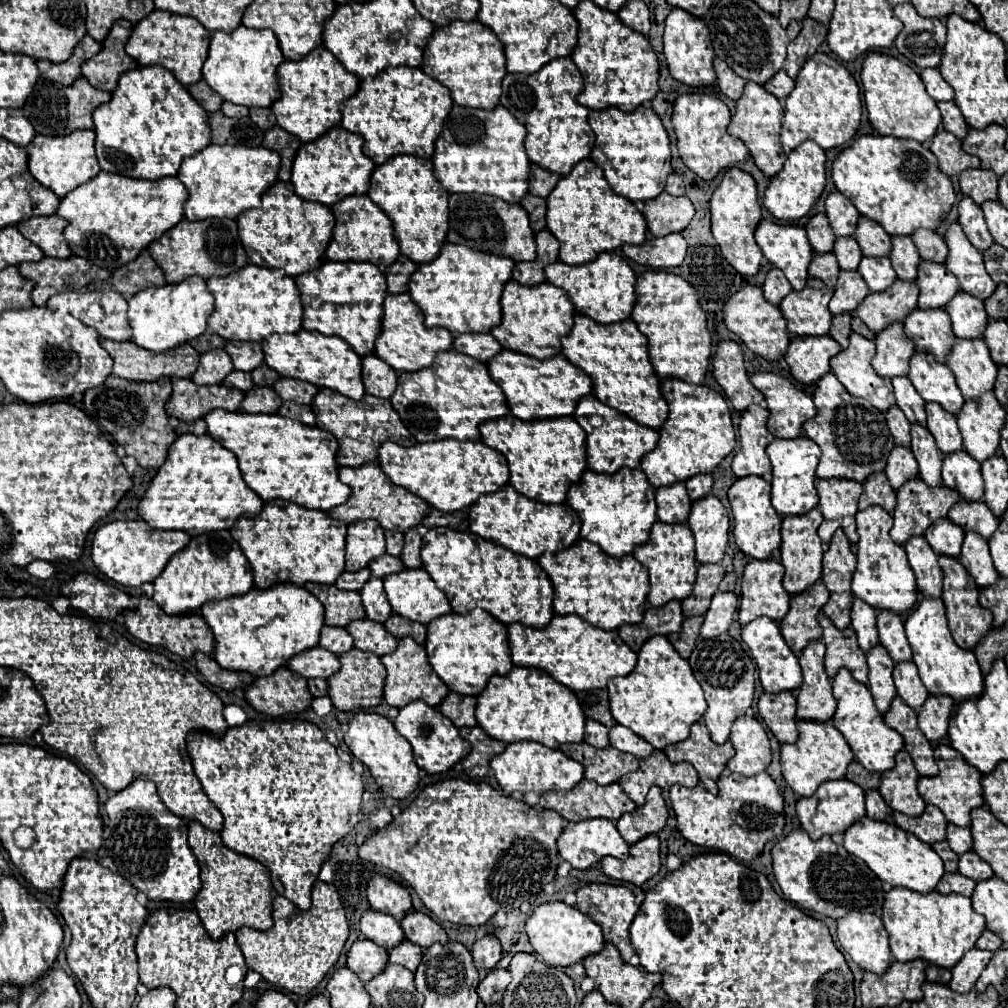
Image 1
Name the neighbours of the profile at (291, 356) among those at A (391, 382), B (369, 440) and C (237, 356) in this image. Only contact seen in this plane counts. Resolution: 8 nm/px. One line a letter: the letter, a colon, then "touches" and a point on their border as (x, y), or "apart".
A: touches (361, 375)
B: touches (342, 393)
C: touches (263, 352)

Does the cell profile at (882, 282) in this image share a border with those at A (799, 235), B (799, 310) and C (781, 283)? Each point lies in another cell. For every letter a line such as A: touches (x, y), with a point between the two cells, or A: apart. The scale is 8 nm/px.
A: apart
B: apart
C: apart

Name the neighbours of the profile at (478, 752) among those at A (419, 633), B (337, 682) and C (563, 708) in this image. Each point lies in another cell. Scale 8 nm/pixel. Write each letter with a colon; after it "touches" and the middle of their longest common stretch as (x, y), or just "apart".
A: apart
B: apart
C: touches (489, 736)

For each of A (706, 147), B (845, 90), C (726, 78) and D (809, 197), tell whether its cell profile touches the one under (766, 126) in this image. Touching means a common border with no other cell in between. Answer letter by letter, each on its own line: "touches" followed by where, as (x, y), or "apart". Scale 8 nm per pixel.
A: touches (737, 137)
B: touches (780, 131)
C: touches (742, 91)
D: touches (782, 167)

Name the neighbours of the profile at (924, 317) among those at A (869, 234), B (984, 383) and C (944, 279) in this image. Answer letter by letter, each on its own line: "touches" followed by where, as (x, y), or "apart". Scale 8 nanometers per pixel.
A: apart
B: touches (950, 351)
C: touches (931, 308)

